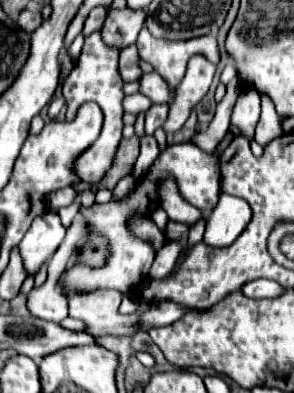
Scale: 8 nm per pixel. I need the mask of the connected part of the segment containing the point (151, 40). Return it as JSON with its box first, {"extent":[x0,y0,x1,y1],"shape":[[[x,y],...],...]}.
{"extent":[138,27,220,87],"shape":[[[146,27],[138,35],[138,51],[142,61],[148,61],[166,81],[172,83],[172,87],[182,81],[186,73],[186,63],[192,55],[202,55],[214,65],[220,59],[216,35],[202,35],[188,41],[170,41],[150,35]]]}

